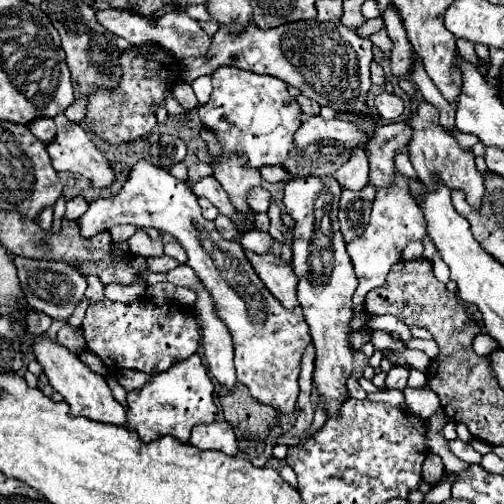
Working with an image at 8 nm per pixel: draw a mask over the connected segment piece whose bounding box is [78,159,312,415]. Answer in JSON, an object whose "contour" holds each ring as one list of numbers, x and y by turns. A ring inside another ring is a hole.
{"contour":[[146,159,132,169,130,179,116,197,90,203,88,211,78,219,80,235,84,239,120,223,132,223,138,229,154,227,178,239,188,253,186,265,190,265,196,275,200,275,204,287,208,287,208,293,216,303,216,315,220,315,232,335,238,381,246,385,250,395,260,403,274,407,282,415,292,415,298,399,300,359,304,347,312,341,302,309,282,307,254,273,240,243,226,241,216,231,214,221,202,217,198,197,188,185,174,179,168,171,150,165]]}

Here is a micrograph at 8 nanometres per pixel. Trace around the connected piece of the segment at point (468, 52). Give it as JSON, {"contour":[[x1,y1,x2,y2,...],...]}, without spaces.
{"contour":[[458,39,458,55,460,57,464,57,468,63,472,63,474,67,478,67,480,69,480,61,478,61,478,57,476,57,476,51,474,51,474,45,472,43,468,43,466,39]]}

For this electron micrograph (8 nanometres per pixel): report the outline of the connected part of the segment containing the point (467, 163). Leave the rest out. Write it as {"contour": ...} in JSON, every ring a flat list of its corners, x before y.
{"contour":[[422,103,418,107,418,111,410,117,408,121,412,125,412,141,408,143,408,155,410,155,410,161,416,169,416,175,418,179,428,187,428,189,434,189,434,173,438,175,438,179,452,191,452,189,460,189,466,193,466,201,474,207,474,209,480,209,480,203,482,203,482,197,484,197,484,174,488,169,483,157,475,158,472,151,462,151,458,147,458,141,454,139,452,133,444,131,438,123,438,111,434,105,430,103]]}

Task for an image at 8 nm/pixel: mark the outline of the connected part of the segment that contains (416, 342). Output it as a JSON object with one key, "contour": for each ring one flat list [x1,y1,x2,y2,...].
{"contour":[[412,339,412,341,404,341,404,345,410,349,424,351,430,359,434,359,438,355,438,345,434,339]]}

